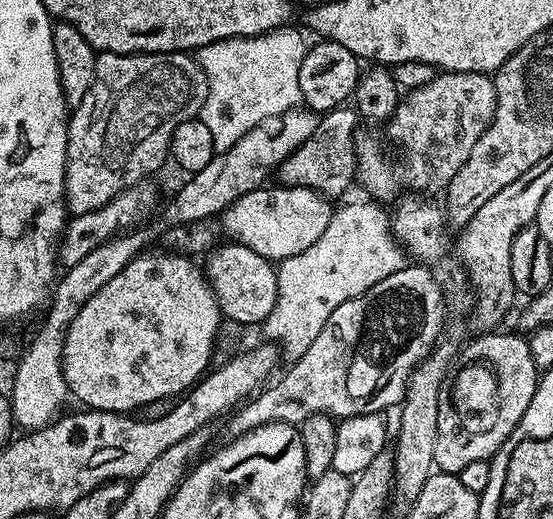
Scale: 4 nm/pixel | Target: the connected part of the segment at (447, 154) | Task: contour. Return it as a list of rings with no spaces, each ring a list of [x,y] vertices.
[[[440,72],[430,80],[424,87],[409,89],[407,93],[399,99],[396,106],[396,111],[392,114],[392,118],[386,123],[388,129],[388,142],[384,142],[380,146],[380,142],[376,138],[368,138],[364,142],[364,147],[361,145],[358,150],[358,178],[359,181],[364,181],[364,186],[369,190],[371,197],[376,200],[384,200],[388,194],[388,189],[400,190],[404,192],[427,192],[429,195],[447,191],[450,180],[454,180],[454,176],[458,172],[458,168],[462,168],[462,164],[466,164],[466,160],[470,156],[470,152],[474,148],[474,144],[478,144],[478,138],[482,136],[482,132],[486,132],[486,128],[492,122],[494,116],[494,108],[496,107],[496,93],[494,92],[494,84],[492,78],[487,74],[449,74]]]

